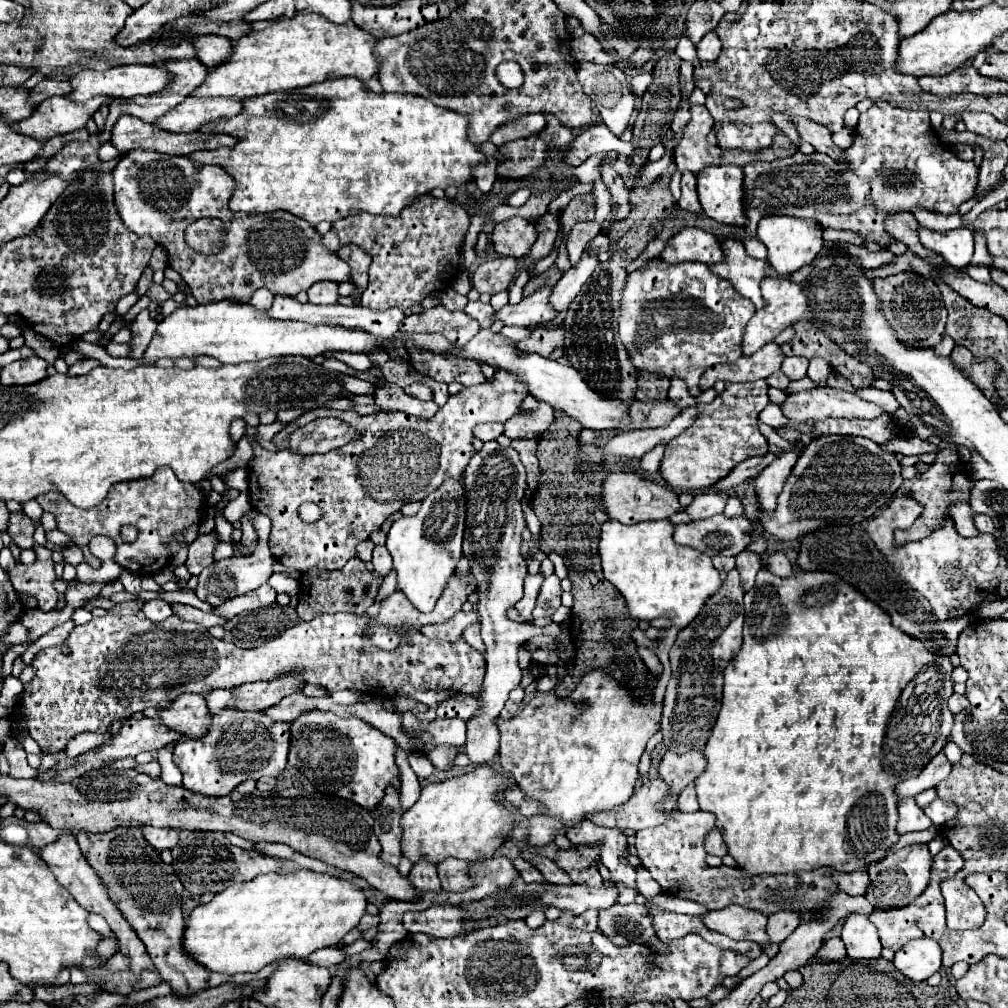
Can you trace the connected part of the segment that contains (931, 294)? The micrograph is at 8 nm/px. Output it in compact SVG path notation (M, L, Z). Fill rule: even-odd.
M898 273L886 279L876 279L874 291L882 303L882 311L896 333L896 339L906 343L908 347L936 347L944 339L944 325L946 325L946 307L938 285L932 279L916 277L914 273Z

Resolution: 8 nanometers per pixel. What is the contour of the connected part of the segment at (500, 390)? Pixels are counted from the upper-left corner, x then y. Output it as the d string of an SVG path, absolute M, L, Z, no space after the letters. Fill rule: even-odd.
M498 369L494 375L494 381L464 387L458 395L452 395L432 419L418 419L402 411L372 413L366 417L360 417L356 411L308 411L274 435L272 443L278 447L278 453L266 451L256 441L258 429L248 425L244 437L248 437L254 447L252 465L248 467L250 503L272 521L272 555L282 565L296 571L306 571L310 567L340 569L356 555L356 545L368 539L372 531L378 531L386 517L400 511L406 501L422 501L448 477L460 479L476 453L472 447L472 429L488 421L506 423L520 411L520 403L528 395L528 387L516 379L514 373ZM318 417L336 417L366 433L324 455L294 453L288 445L290 433ZM304 501L318 503L324 517L316 523L300 521L298 507Z

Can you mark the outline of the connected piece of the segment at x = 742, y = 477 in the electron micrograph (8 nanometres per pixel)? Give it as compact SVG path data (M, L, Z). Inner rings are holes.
M766 453L766 455L762 455L762 457L752 457L750 461L740 463L738 469L734 469L726 479L718 481L714 487L716 487L716 489L730 489L730 487L736 487L736 485L740 485L742 481L746 481L746 479L750 479L750 477L756 477L756 475L758 475L764 467L768 467L770 461L776 459L776 457L778 457L776 453Z

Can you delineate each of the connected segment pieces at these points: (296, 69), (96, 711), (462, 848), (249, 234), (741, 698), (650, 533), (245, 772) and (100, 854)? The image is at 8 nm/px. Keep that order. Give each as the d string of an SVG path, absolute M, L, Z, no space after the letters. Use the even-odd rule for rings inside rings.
M296 15L296 17L282 17L276 21L258 21L250 25L250 33L246 33L240 39L232 41L232 55L208 69L208 75L196 91L192 91L192 97L236 97L236 99L248 99L258 97L270 91L290 91L296 87L308 87L312 83L338 79L338 77L358 77L362 81L378 75L376 57L372 53L372 45L376 43L376 37L370 33L358 29L352 23L336 25L330 21L324 21L320 15Z
M108 613L106 617L92 619L86 625L74 627L62 645L36 653L32 661L34 679L24 685L14 713L26 721L28 735L40 745L44 753L60 753L64 751L68 739L76 737L78 733L106 733L114 721L128 719L148 707L166 709L182 693L206 695L214 689L232 689L248 681L272 681L288 671L300 671L306 683L320 685L330 693L340 689L352 689L378 699L398 695L412 697L428 707L432 719L436 717L436 709L442 701L460 695L478 697L478 693L482 691L486 661L484 655L470 647L464 637L458 641L440 641L428 639L418 631L404 631L400 635L400 645L392 651L384 651L370 641L370 625L372 623L366 615L320 615L314 621L302 621L290 627L280 637L256 649L240 649L222 639L208 637L208 629L204 625L180 621L176 615L154 623L140 615Z
M488 765L470 767L460 777L426 785L420 799L402 815L402 855L412 863L426 857L432 865L442 863L446 857L466 861L492 857L500 849L504 835L516 823L512 809L492 799L508 787L512 787L512 779L498 775Z
M128 153L112 171L116 207L124 225L136 235L150 235L168 251L168 265L180 273L200 305L236 297L248 303L252 293L266 287L272 295L296 297L318 281L348 281L348 263L322 247L320 235L304 219L290 213L234 213L228 209L234 181L220 167L192 167L188 157L164 157L160 153ZM202 217L220 219L226 239L218 255L192 251L184 241L186 227Z
M762 569L756 577L756 585L744 595L744 605L744 645L724 669L722 709L704 747L706 771L694 783L700 811L714 813L716 827L722 831L728 855L734 857L736 865L746 873L764 875L802 869L812 871L818 867L832 867L840 873L866 869L872 863L884 859L900 837L896 831L896 783L916 777L948 741L954 723L954 715L946 705L948 697L954 693L954 683L950 679L950 659L922 649L922 643L918 639L912 639L900 629L892 627L888 615L880 613L880 609L864 599L864 595L856 593L856 589L830 573L806 573L796 569L792 577L780 579L774 573Z
M616 519L602 523L600 561L604 577L624 595L632 619L656 619L670 611L676 613L672 623L684 629L700 613L704 601L714 595L722 581L712 559L692 547L682 547L672 539L674 525L668 519L624 525Z
M222 709L212 717L212 727L202 739L184 739L176 743L174 763L182 771L182 785L202 795L228 795L242 781L264 775L278 777L288 761L290 723L272 721L260 711Z
M114 829L112 833L98 835L78 833L76 841L86 861L104 881L112 901L132 923L134 931L146 945L152 963L160 971L162 979L172 987L174 995L190 997L208 989L208 971L182 951L184 915L180 909L180 893L184 891L184 887L174 869L162 863L160 855L156 855L156 851L148 843L144 843L142 829Z

